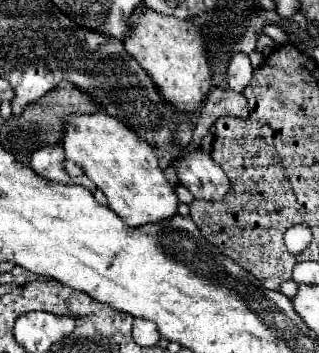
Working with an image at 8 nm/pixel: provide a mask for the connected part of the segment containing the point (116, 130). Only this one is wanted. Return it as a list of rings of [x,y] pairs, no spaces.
[[[106,112],[70,116],[64,124],[62,140],[66,158],[80,164],[86,176],[106,194],[108,206],[128,226],[154,224],[178,214],[178,196],[164,178],[158,156],[152,146],[146,146],[132,130]]]

